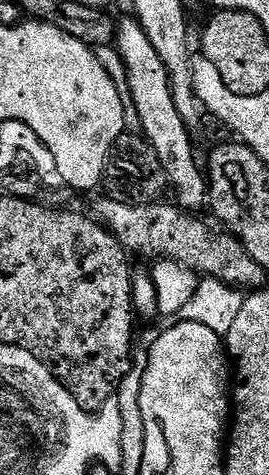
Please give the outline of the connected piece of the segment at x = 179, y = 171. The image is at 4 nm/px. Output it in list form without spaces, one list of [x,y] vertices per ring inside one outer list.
[[[130,19],[118,21],[114,42],[114,47],[118,48],[123,59],[123,68],[127,72],[126,91],[129,93],[130,107],[137,110],[141,135],[153,146],[167,175],[170,191],[175,191],[174,203],[185,212],[202,213],[202,208],[206,209],[209,204],[209,185],[201,162],[195,158],[195,150],[191,146],[192,131],[181,118],[181,114],[177,114],[165,62],[157,58],[157,50],[153,50],[153,42],[149,42],[138,19]]]

